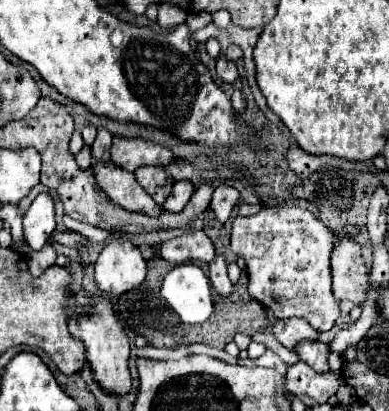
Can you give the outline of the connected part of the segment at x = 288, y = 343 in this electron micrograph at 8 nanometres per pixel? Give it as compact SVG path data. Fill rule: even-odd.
M291 317L291 319L277 319L271 327L271 333L287 347L293 349L299 341L303 339L317 339L317 331L299 317Z

